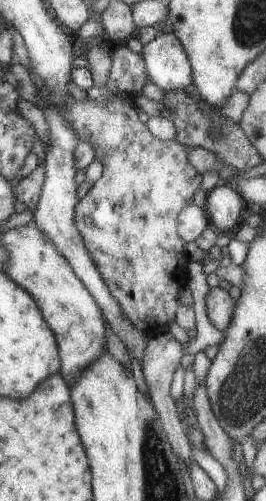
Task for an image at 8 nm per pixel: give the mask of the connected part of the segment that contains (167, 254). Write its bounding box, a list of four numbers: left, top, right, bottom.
[64,96,203,337]

